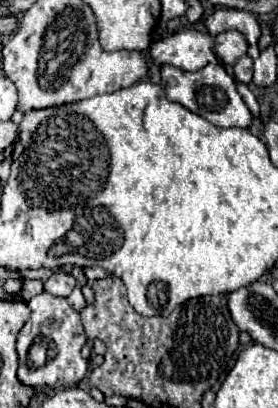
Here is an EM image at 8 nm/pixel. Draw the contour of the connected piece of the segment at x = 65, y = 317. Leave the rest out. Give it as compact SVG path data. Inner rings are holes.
M47 291L29 299L27 305L31 309L31 317L19 331L17 379L27 387L75 387L85 377L89 367L89 363L81 357L81 347L87 343L81 315L69 305L65 297L55 297Z

